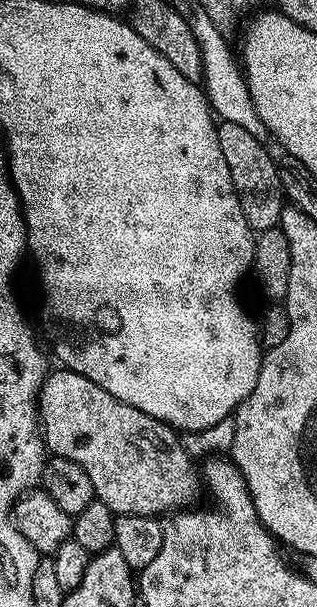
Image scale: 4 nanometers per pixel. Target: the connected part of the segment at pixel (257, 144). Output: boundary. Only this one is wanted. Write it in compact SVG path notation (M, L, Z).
M224 121L218 125L218 142L220 151L224 154L224 163L228 163L228 171L232 175L234 190L240 199L242 217L248 219L250 230L260 234L279 228L284 194L278 174L278 161L270 158L269 151L262 146L263 142L259 137L244 131L244 127L239 127L236 123Z

